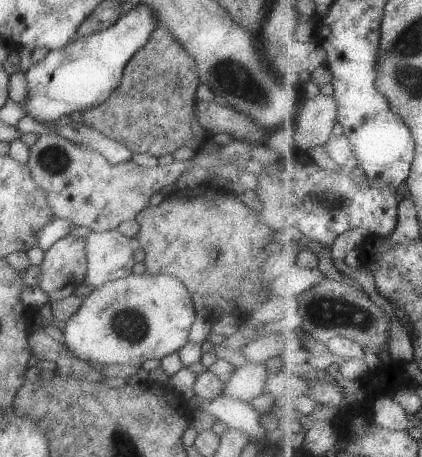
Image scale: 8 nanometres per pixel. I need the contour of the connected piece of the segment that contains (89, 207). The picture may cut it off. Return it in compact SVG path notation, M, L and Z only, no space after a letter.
M41 134L37 136L35 143L28 148L29 159L27 168L30 176L45 194L45 202L51 208L57 219L69 220L73 225L86 227L89 231L101 232L116 229L124 221L135 219L135 216L145 209L150 196L159 192L163 187L174 184L181 174L192 169L191 159L185 162L174 161L169 166L142 167L135 162L121 162L121 164L110 164L99 156L97 152L83 148L79 144L73 144L57 134Z

